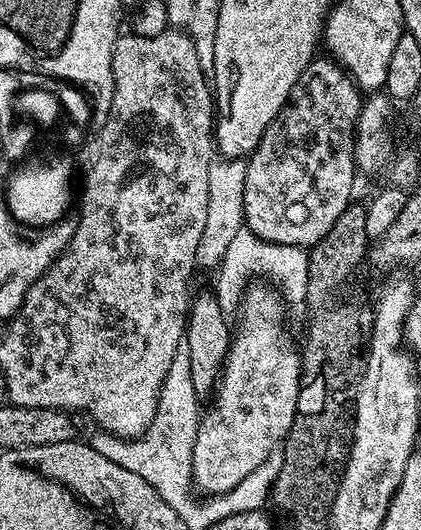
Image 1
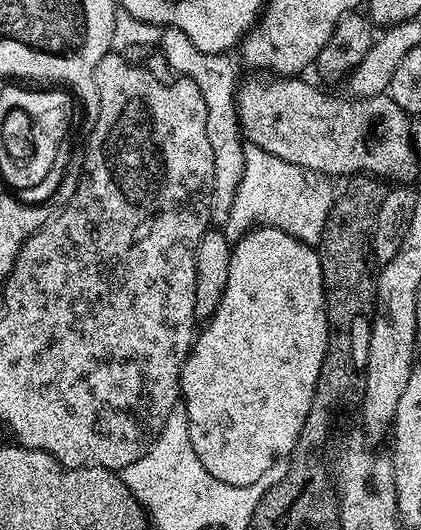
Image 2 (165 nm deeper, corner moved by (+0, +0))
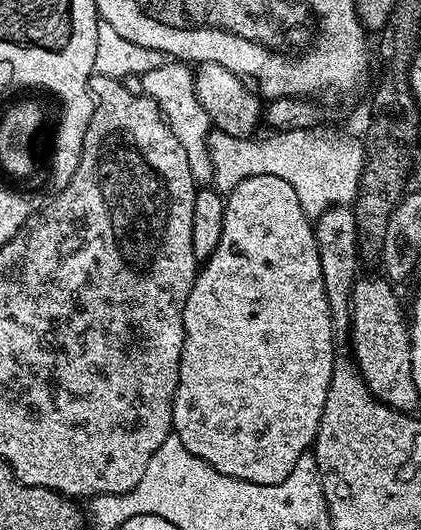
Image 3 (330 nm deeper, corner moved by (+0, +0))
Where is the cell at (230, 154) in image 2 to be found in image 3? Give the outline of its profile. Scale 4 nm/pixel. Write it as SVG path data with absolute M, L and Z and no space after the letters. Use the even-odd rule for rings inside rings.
M184 62L164 63L168 64L156 64L141 74L139 91L160 107L164 121L170 126L174 138L178 138L182 150L186 150L186 162L190 162L190 174L197 185L211 185L212 163L208 153L208 133L212 128L212 120L206 110L202 110L202 102L198 102L193 69Z

